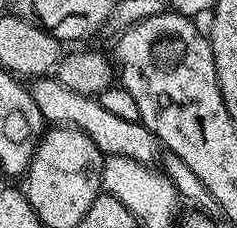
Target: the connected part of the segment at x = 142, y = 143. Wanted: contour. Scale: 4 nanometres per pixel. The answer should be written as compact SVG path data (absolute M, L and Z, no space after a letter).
M46 74L34 77L28 89L46 123L79 129L95 142L102 155L131 157L133 161L148 165L152 165L160 157L160 141L140 121L133 123L125 118L116 118L115 114L108 113L103 108L98 99L68 90L55 76Z

